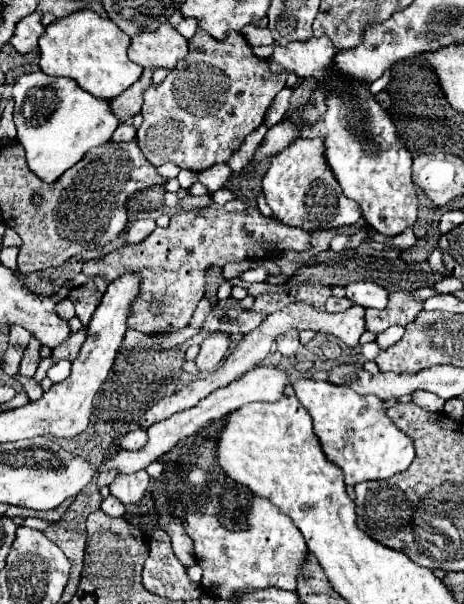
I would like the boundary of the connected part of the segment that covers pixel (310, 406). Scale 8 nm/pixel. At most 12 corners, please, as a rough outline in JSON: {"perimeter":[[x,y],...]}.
{"perimeter":[[300,378],[324,456],[346,486],[412,464],[376,394]]}

